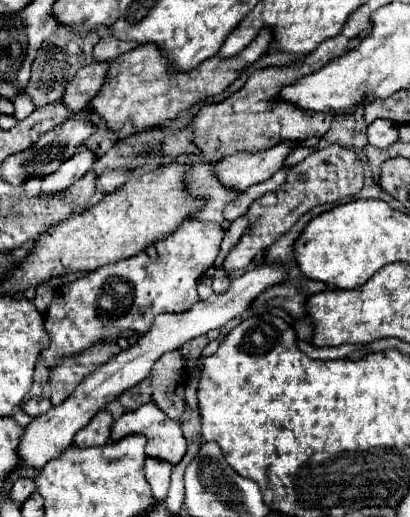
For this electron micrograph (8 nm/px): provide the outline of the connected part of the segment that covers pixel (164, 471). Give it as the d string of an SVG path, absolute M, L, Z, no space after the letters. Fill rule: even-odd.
M153 457L145 459L145 477L147 477L147 483L151 485L153 495L157 499L165 499L167 497L171 469L173 469L173 465L165 463L161 459L153 459Z

